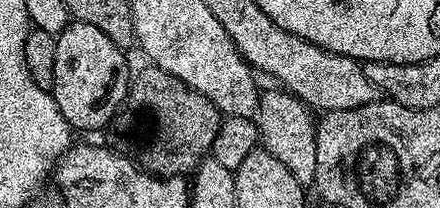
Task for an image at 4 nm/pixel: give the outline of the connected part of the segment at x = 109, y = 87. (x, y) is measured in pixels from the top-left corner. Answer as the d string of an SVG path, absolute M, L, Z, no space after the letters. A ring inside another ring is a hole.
M73 20L61 33L55 34L54 79L50 90L58 103L58 111L72 125L73 130L100 129L112 121L112 116L121 112L128 98L130 69L125 50L115 45L106 35L98 31L94 23Z

